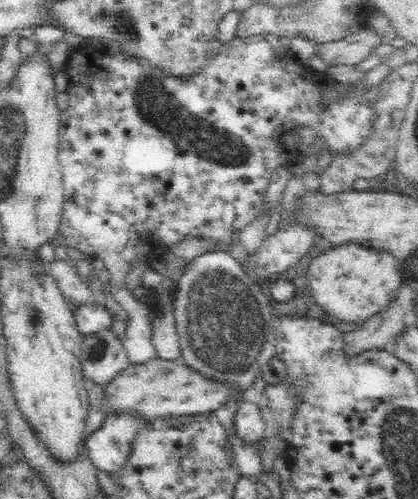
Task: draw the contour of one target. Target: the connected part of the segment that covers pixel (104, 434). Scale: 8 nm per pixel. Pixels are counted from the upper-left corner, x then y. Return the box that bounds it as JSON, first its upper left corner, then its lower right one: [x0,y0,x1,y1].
[85,415,137,475]

